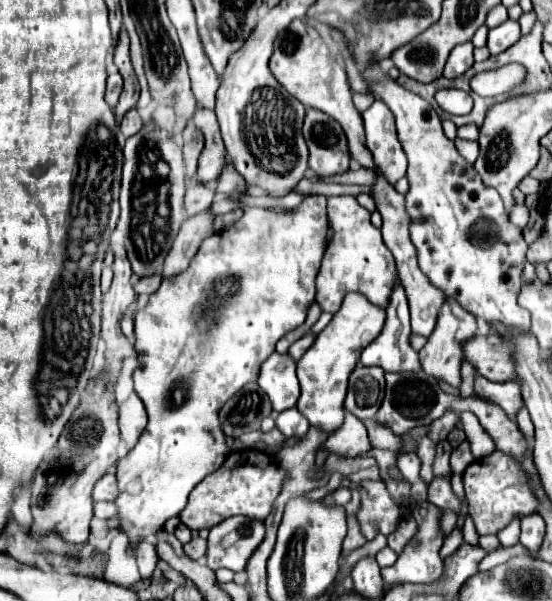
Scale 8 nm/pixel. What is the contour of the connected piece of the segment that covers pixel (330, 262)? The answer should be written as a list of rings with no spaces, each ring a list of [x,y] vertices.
[[[331,196],[327,198],[327,214],[333,228],[333,240],[325,252],[321,270],[317,274],[315,300],[325,312],[335,314],[347,292],[361,292],[377,306],[387,308],[391,286],[397,280],[397,268],[393,254],[383,244],[381,230],[369,220],[369,212],[357,204],[355,196]]]

